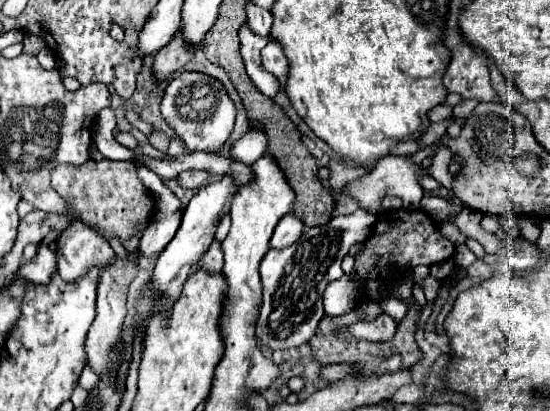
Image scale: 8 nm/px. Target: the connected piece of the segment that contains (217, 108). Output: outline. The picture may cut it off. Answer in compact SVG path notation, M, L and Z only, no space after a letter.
M196 71L176 73L164 91L160 111L192 151L218 151L226 143L236 121L236 105L228 97L224 85L218 79Z

